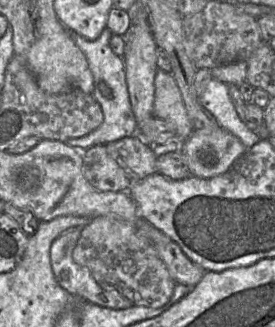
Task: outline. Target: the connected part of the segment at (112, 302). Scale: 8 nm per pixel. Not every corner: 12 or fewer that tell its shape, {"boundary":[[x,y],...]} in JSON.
{"boundary":[[70,228],[51,244],[58,284],[78,300],[125,309],[128,298],[103,289],[72,252],[81,229]]}

